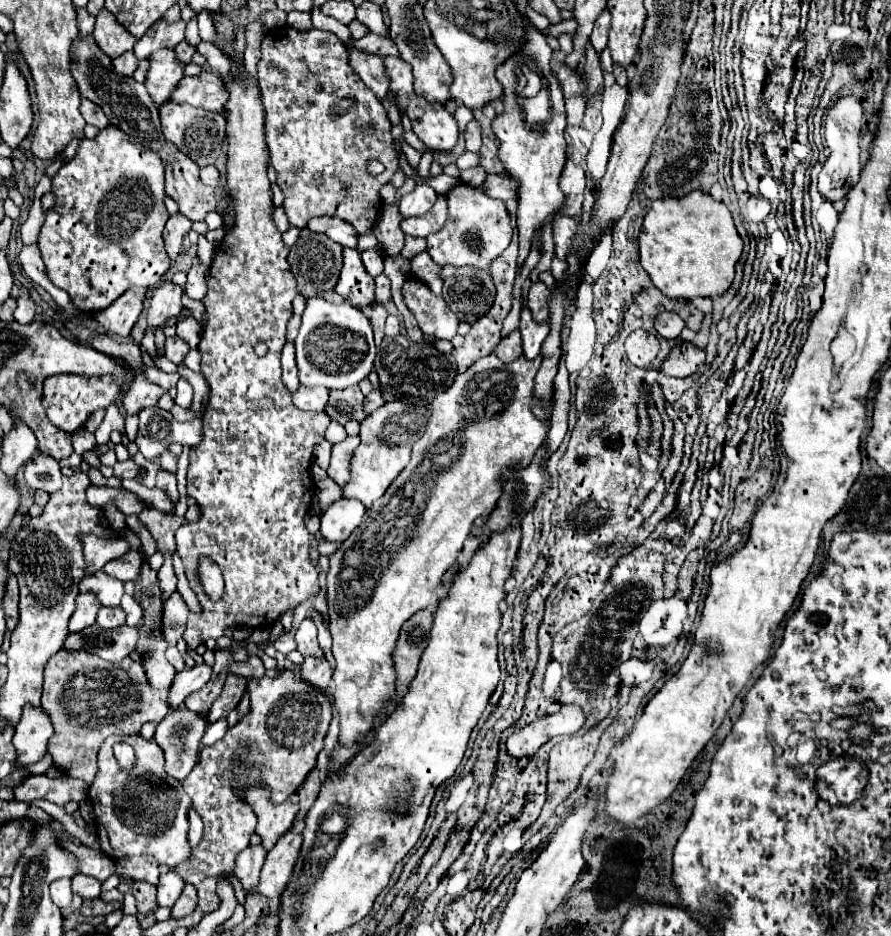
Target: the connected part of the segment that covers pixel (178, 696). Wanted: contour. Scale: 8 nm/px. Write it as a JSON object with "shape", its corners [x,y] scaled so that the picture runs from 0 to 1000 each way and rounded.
{"shape":[[[227,708],[227,710],[220,710],[215,715],[207,715],[204,719],[200,719],[195,723],[195,730],[191,734],[191,743],[189,743],[189,753],[193,757],[200,757],[202,751],[218,738],[227,736],[238,723],[238,713]]]}

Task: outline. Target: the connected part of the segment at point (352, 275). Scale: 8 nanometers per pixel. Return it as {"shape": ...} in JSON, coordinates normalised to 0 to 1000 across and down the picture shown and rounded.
{"shape":[[[386,266],[386,285],[375,311],[404,330],[420,324],[420,298],[411,292],[402,266]]]}

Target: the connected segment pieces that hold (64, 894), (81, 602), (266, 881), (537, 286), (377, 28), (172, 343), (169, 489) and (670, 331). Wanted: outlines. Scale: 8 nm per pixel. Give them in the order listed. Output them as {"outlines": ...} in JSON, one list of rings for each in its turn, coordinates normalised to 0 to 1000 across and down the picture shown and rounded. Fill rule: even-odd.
{"outlines":[[[[67,939],[67,941],[61,941],[61,943],[56,946],[56,956],[58,956],[58,963],[61,963],[67,971],[79,969],[79,965],[81,965],[79,939]]],[[[90,634],[85,638],[85,653],[79,659],[79,670],[76,670],[79,676],[88,676],[88,674],[105,668],[112,649],[114,646],[110,644],[110,640],[103,634]]],[[[323,888],[321,892],[316,892],[316,896],[312,896],[312,901],[305,905],[305,909],[296,920],[290,954],[301,958],[305,969],[312,969],[314,965],[314,954],[323,943],[328,926],[337,913],[337,905],[339,905],[339,892]]],[[[602,300],[593,313],[593,328],[597,332],[599,343],[613,343],[617,337],[615,330],[615,322],[617,322],[617,307],[608,300]]],[[[409,1],[402,10],[400,10],[400,20],[404,25],[409,25],[418,35],[424,35],[429,40],[438,40],[438,31],[429,20],[429,12],[426,5],[420,5],[415,1]]],[[[189,360],[189,362],[186,362],[186,381],[189,381],[193,388],[198,388],[198,390],[202,390],[202,388],[207,386],[211,373],[213,373],[213,371],[211,371],[202,360]]],[[[180,501],[177,507],[175,507],[175,520],[182,522],[182,525],[193,533],[195,540],[200,540],[202,527],[200,527],[200,522],[198,522],[198,507],[195,507],[195,505],[189,505],[189,503],[182,503],[182,501]]],[[[741,334],[736,341],[734,341],[734,349],[738,354],[741,360],[745,362],[759,362],[765,351],[768,351],[768,343],[759,337],[759,334]]]]}

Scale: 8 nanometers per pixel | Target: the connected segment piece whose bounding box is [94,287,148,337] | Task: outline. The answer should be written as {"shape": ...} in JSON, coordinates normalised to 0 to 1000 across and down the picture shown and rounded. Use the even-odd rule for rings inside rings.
{"shape":[[[146,307],[132,322],[128,322],[123,328],[105,334],[105,341],[119,351],[126,354],[135,360],[144,360],[150,345],[155,343],[159,328],[162,328],[162,317],[164,317],[164,307]]]}

